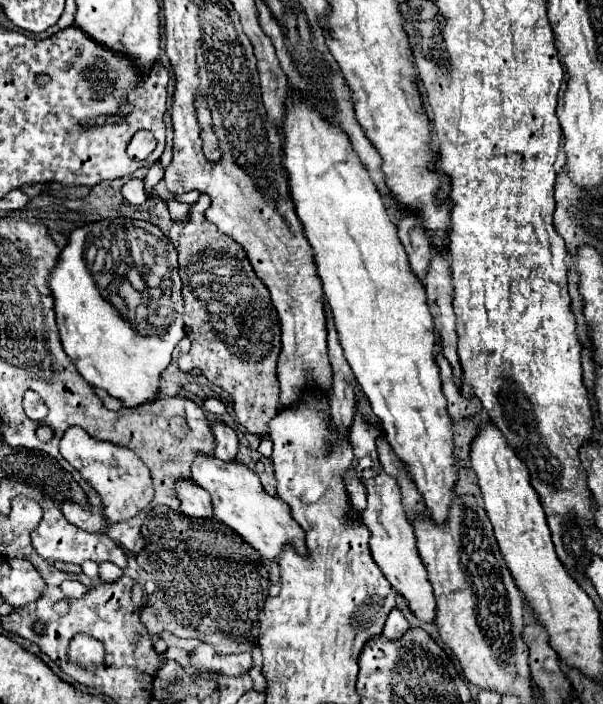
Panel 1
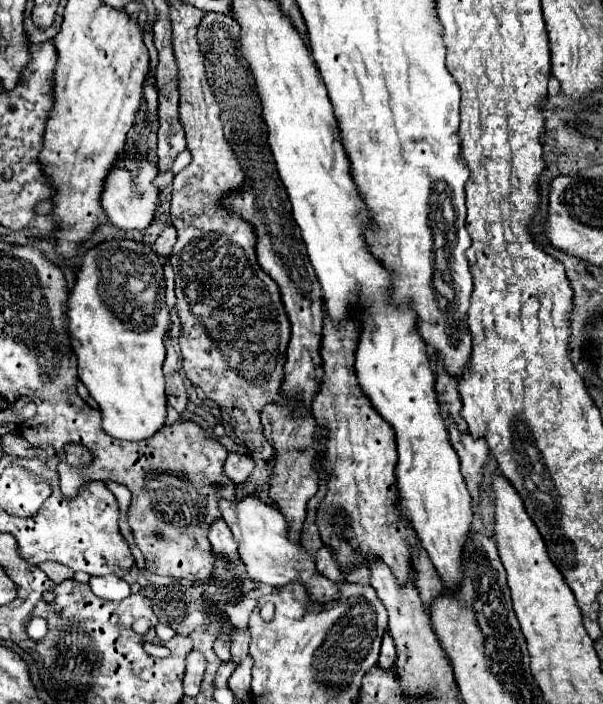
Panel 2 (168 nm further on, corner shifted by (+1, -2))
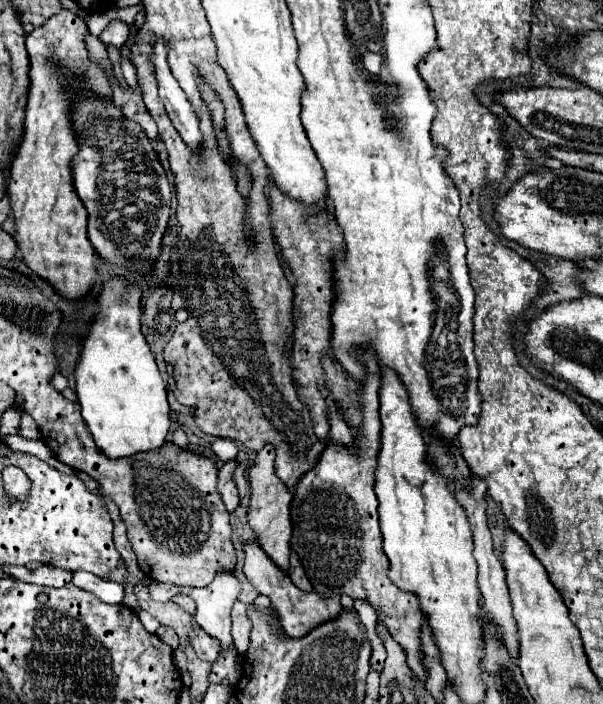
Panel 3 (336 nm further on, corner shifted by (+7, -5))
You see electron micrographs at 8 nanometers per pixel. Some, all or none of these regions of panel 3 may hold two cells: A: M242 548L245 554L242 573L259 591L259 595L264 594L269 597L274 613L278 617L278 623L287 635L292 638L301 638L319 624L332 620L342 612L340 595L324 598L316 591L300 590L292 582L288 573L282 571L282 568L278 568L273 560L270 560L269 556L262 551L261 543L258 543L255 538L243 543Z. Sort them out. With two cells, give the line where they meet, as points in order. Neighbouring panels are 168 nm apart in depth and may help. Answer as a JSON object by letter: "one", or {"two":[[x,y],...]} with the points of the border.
{"A":"one"}

